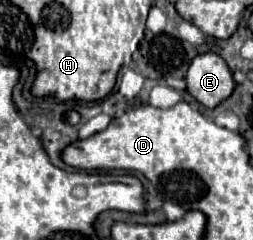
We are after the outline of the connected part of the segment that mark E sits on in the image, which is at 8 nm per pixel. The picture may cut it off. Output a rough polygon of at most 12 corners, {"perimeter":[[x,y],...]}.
{"perimeter":[[216,53],[196,55],[188,93],[208,109],[234,91],[232,73]]}

